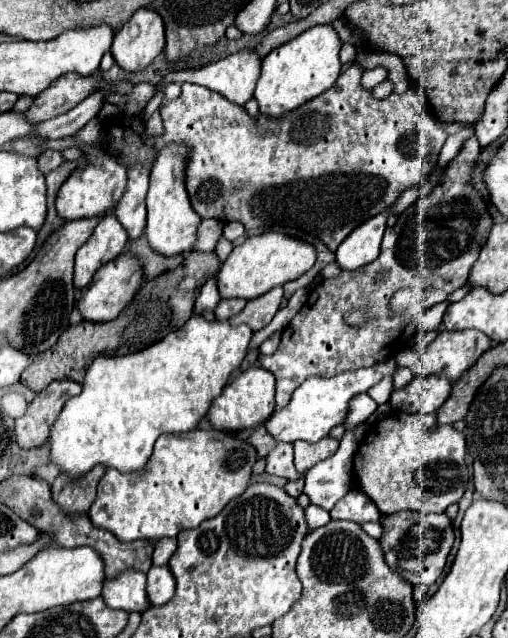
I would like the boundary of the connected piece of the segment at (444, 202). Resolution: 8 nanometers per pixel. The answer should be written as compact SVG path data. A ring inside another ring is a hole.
M470 136L464 146L460 148L458 156L452 158L452 162L446 168L446 174L438 180L438 184L432 188L430 194L420 196L412 206L408 206L400 216L398 222L392 228L386 228L384 240L382 240L382 254L370 262L362 270L348 272L344 270L340 276L324 280L314 290L310 290L310 296L302 310L290 320L290 324L282 330L282 340L278 350L272 356L262 356L260 364L270 370L276 376L276 408L284 408L292 396L292 392L310 376L334 376L338 372L356 370L364 366L374 366L376 362L394 358L400 350L406 348L406 344L414 338L416 322L410 314L398 314L388 316L386 306L390 296L400 288L412 288L416 296L442 296L446 300L454 290L466 284L468 274L478 260L480 248L488 238L488 232L492 228L492 218L488 214L486 200L470 186L470 172L474 166L474 160L478 158L478 140L476 136ZM358 308L370 308L368 320L364 326L350 326L344 316Z

